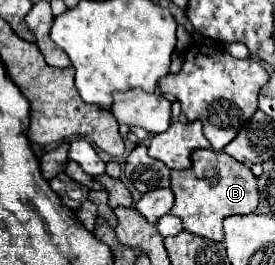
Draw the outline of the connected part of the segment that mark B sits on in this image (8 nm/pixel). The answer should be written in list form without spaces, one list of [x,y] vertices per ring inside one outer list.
[[[196,150],[192,154],[192,166],[186,170],[172,172],[172,190],[176,202],[172,214],[180,216],[184,230],[220,242],[222,240],[222,220],[230,214],[252,214],[258,206],[256,176],[242,162],[234,160],[226,152]]]

